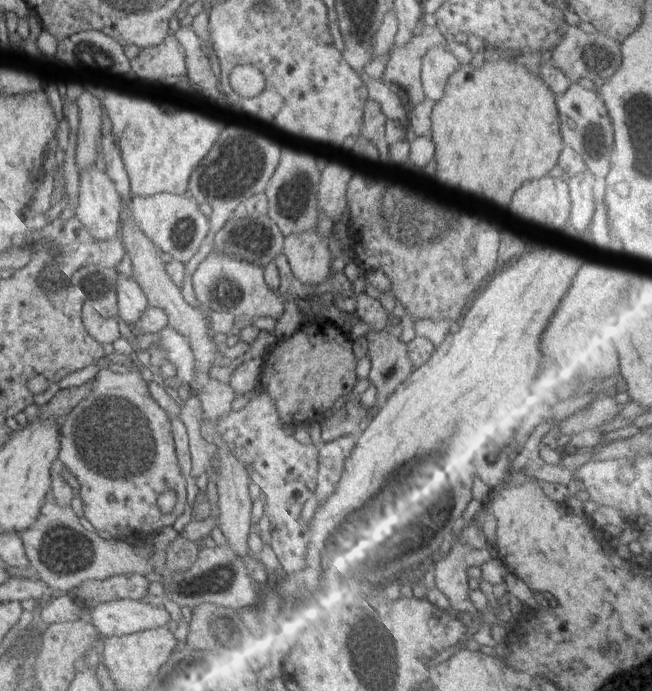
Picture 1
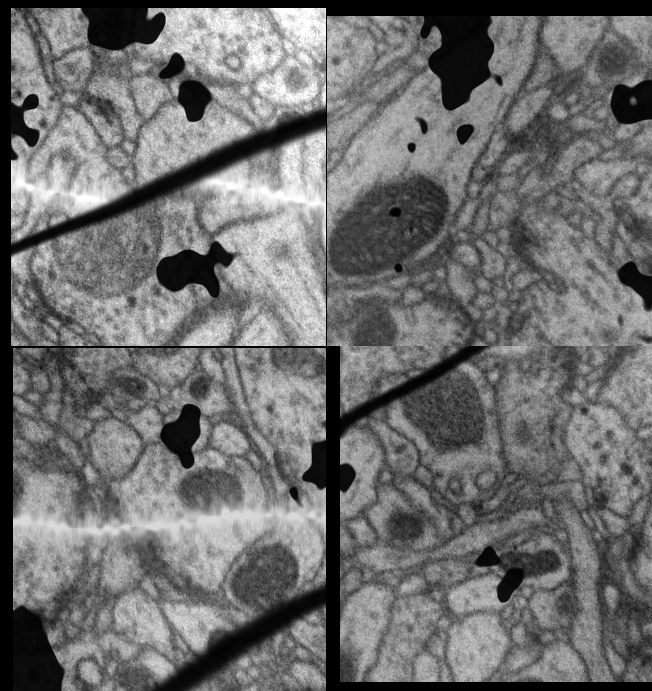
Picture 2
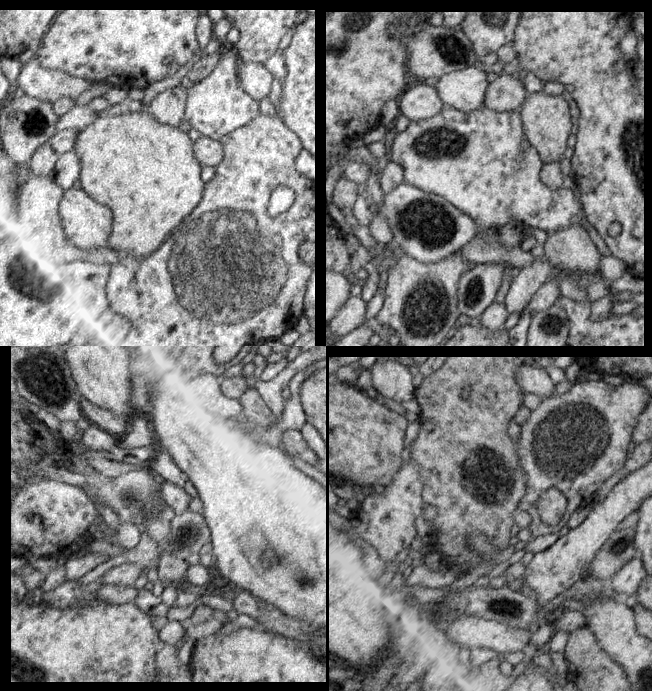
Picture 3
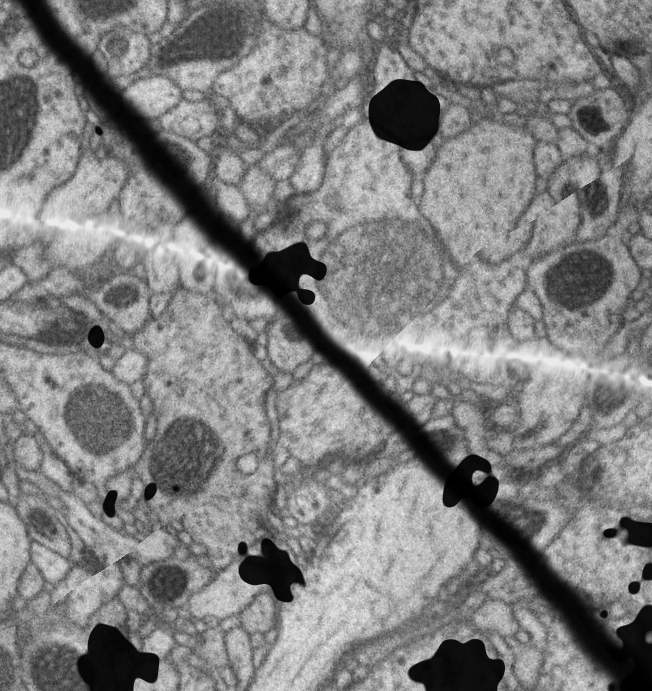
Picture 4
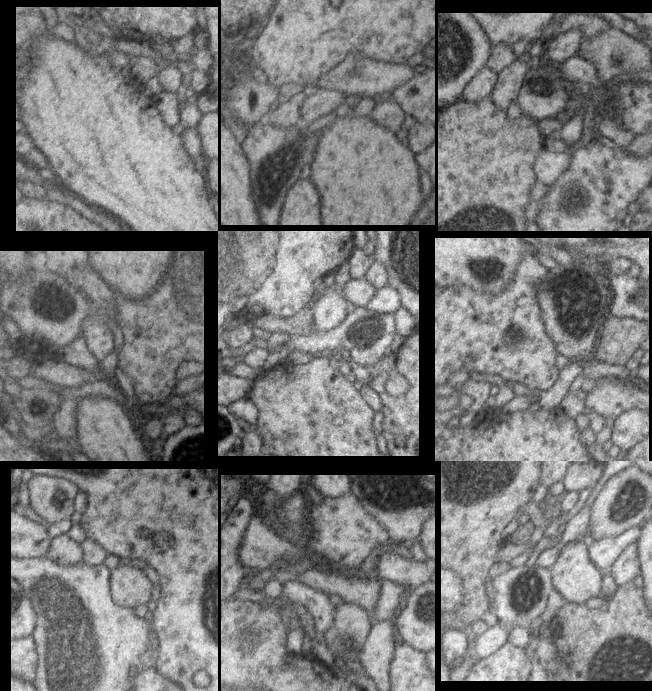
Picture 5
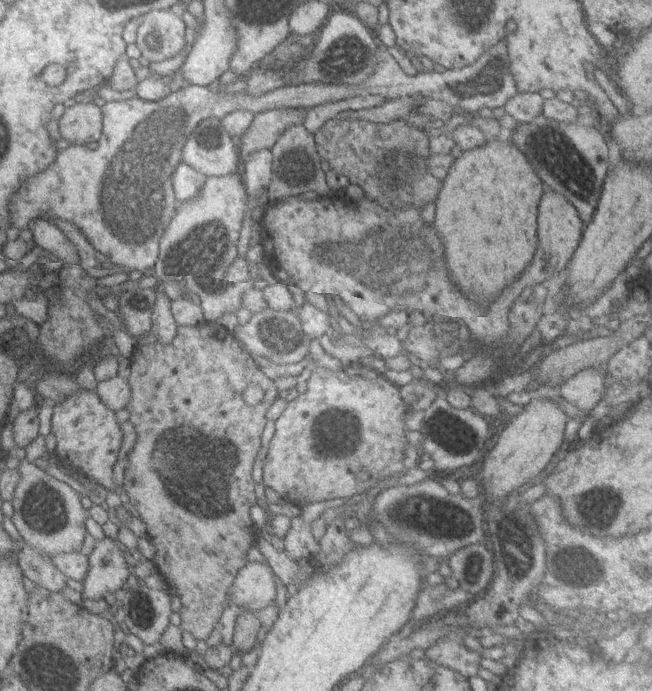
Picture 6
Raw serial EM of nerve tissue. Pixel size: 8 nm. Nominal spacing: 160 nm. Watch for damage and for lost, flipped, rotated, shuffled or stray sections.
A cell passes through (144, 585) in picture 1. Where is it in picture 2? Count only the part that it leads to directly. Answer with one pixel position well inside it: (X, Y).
(440, 574)

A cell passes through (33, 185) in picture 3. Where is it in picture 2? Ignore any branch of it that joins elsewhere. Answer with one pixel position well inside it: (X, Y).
(215, 212)

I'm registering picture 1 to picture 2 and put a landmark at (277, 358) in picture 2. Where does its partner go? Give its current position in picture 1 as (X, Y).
(248, 15)

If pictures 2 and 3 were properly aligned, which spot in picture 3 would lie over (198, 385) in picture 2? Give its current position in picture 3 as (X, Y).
(459, 46)

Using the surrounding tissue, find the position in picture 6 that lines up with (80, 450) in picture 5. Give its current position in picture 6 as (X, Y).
(571, 431)

